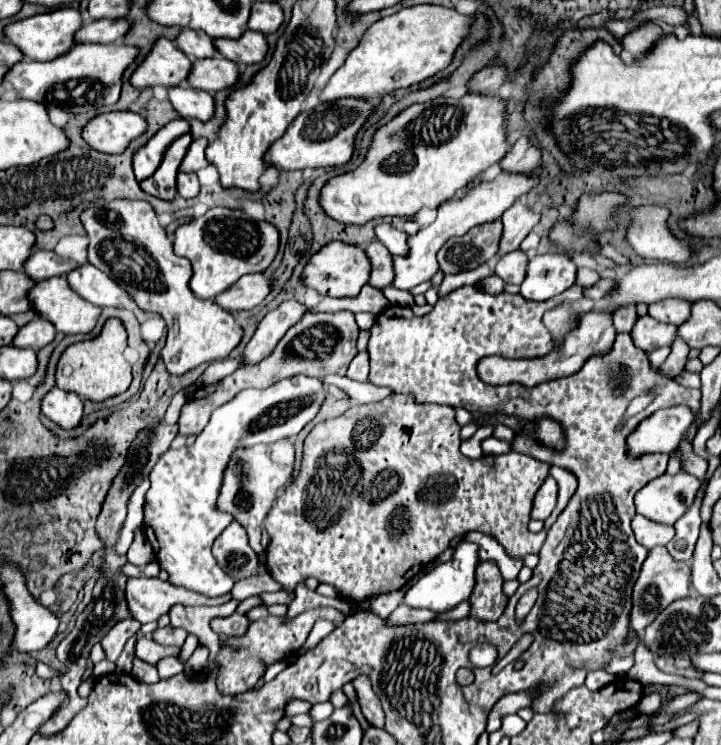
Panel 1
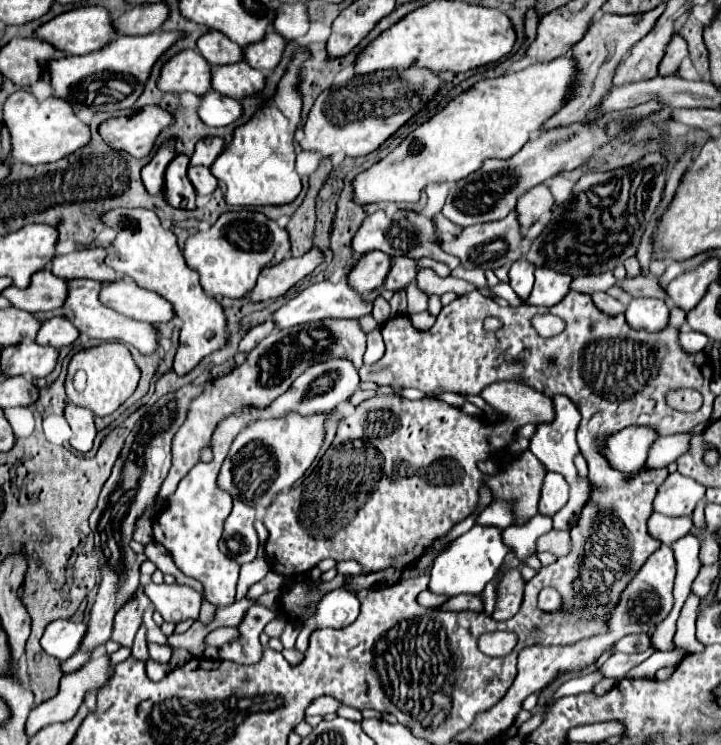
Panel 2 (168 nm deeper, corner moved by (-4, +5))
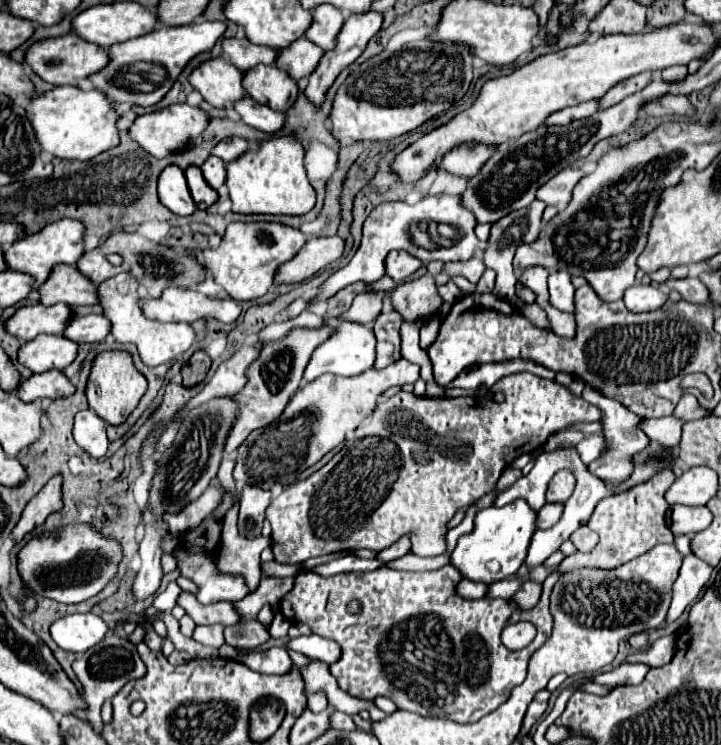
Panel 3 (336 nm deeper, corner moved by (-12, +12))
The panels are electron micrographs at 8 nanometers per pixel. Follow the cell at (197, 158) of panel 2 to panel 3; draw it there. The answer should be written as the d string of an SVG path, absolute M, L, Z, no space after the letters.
M224 138L212 150L212 154L218 156L218 158L222 158L226 164L234 162L244 152L248 152L248 142L244 138Z

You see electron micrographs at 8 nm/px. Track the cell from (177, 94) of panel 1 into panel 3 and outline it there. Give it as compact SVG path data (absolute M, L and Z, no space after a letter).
M250 96L236 102L234 110L242 116L242 120L248 126L252 126L264 134L276 134L284 126L284 120L286 120L286 116L282 112L276 112L268 106L262 106L262 104L254 102Z

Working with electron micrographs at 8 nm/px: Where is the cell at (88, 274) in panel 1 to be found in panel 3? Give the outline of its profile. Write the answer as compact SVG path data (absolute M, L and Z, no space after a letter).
M168 288L164 290L162 298L144 298L142 308L148 318L188 324L202 318L214 318L222 324L232 324L242 314L242 306L236 300L214 300L184 288Z

